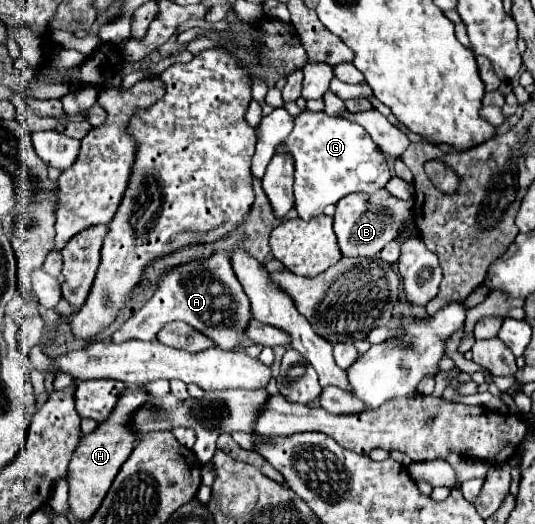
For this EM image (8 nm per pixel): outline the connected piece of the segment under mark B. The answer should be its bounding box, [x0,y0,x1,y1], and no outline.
[335,189,413,257]

